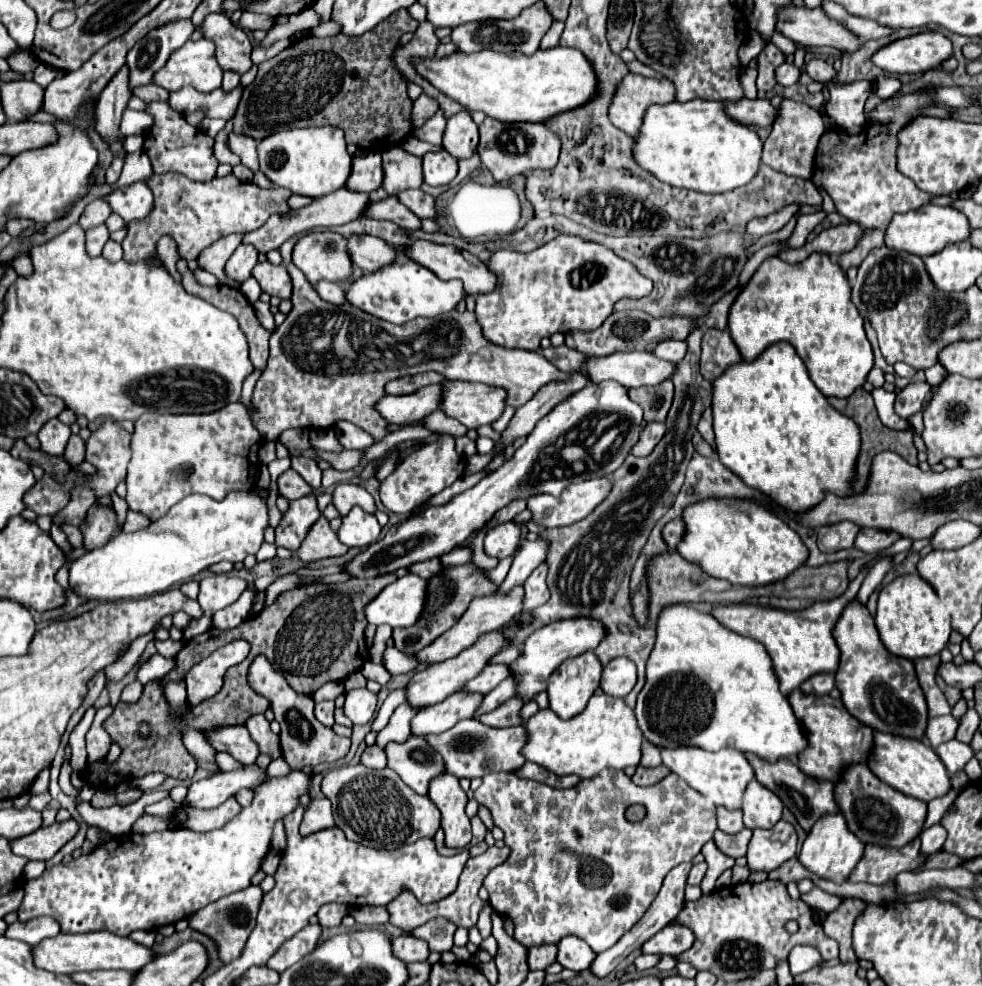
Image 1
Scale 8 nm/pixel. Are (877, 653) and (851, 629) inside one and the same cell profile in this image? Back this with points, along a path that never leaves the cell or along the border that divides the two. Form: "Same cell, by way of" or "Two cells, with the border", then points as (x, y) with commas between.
Same cell, by way of (865, 642)

